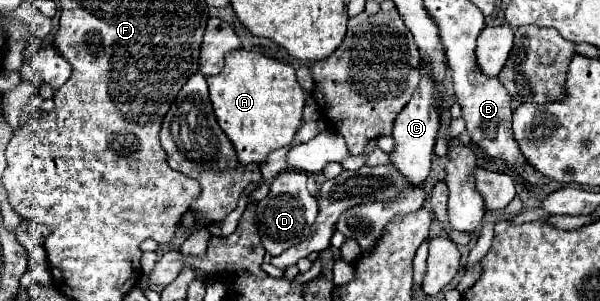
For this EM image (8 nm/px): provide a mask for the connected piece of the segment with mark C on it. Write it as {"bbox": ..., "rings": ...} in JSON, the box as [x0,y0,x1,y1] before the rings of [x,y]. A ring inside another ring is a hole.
{"bbox":[389,72,439,184],"rings":[[[421,72],[421,84],[417,88],[417,92],[411,96],[409,104],[397,114],[395,124],[393,124],[393,140],[395,140],[395,148],[389,154],[389,164],[409,182],[409,184],[421,184],[429,172],[431,172],[431,158],[433,158],[433,148],[435,148],[435,140],[437,140],[437,130],[439,130],[439,122],[437,122],[437,108],[435,108],[435,100],[433,100],[433,80],[429,80],[429,76],[425,76],[425,72]]]}

